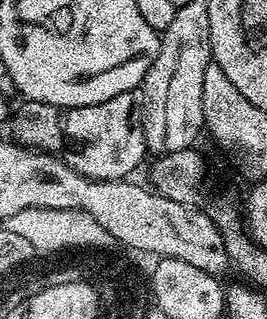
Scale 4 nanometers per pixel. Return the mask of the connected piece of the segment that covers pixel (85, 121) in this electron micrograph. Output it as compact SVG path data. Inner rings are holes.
M132 90L100 104L67 109L62 119L64 160L91 182L129 179L142 157L148 154L146 137L142 134L143 117L144 99L141 93Z

